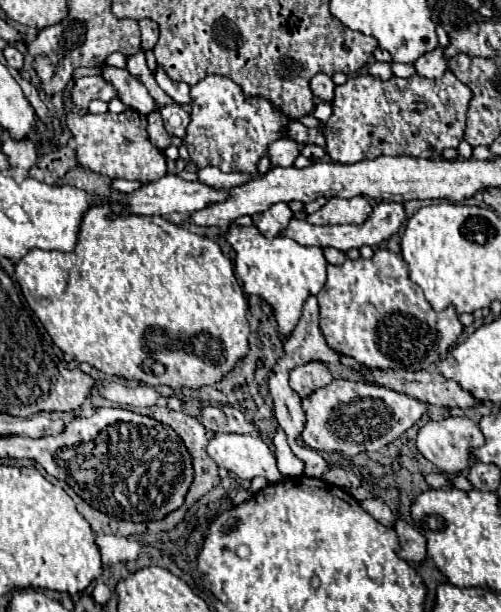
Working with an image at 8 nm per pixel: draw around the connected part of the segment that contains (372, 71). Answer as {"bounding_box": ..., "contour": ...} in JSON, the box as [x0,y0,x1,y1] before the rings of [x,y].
{"bounding_box":[369,63,393,79],"contour":[[[371,63],[369,67],[369,75],[375,75],[375,79],[391,79],[393,71],[391,71],[391,63]]]}

